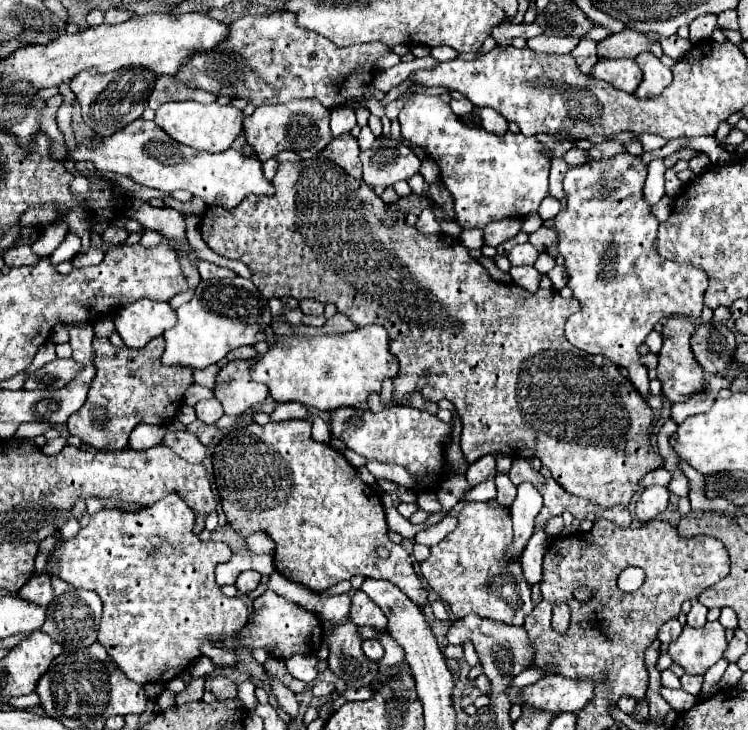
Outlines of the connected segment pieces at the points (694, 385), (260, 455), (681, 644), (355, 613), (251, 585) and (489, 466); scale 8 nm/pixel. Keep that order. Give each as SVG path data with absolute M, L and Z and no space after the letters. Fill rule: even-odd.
M675 316L675 318L669 318L663 326L663 348L659 352L659 366L657 366L657 378L663 386L663 396L667 396L673 404L675 402L683 402L687 400L691 394L697 394L703 390L703 368L701 364L693 358L693 352L691 352L691 346L689 346L689 340L691 340L691 334L695 332L695 326L689 322L689 318L683 318L683 316Z
M309 418L265 426L253 422L221 438L213 452L213 474L229 524L241 538L265 532L277 544L277 572L313 592L359 574L393 582L423 608L429 602L427 590L413 570L411 556L387 536L381 496L357 476L341 452L311 438L311 424ZM379 546L389 550L387 560L377 556Z
M707 622L701 628L683 626L681 636L669 644L669 654L685 673L701 676L721 660L725 648L727 640L721 622Z
M357 590L351 598L351 622L357 626L371 626L371 628L383 630L387 624L387 618L365 592Z
M247 570L247 572L241 572L239 574L239 580L235 582L235 586L237 586L237 590L241 594L247 594L247 592L251 592L251 590L255 590L259 586L259 580L261 580L261 574L259 572Z
M483 456L479 458L477 462L473 462L467 470L467 480L471 486L477 486L479 482L485 482L485 480L493 480L497 474L497 462L495 462L495 456Z

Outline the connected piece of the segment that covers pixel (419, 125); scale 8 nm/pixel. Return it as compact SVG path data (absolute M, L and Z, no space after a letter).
M417 92L415 98L401 110L399 122L401 122L403 138L423 148L427 156L437 162L441 170L441 180L455 200L457 222L465 230L485 228L493 220L529 216L531 212L537 212L541 200L549 194L547 178L549 178L551 158L543 154L545 148L535 136L523 136L513 132L507 132L505 136L489 134L481 126L471 126L465 120L461 120L457 114L453 114L449 104L445 104L439 96L429 96L423 92Z

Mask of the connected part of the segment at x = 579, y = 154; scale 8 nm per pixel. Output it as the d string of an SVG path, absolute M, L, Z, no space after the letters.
M573 148L573 150L569 150L569 152L563 154L563 160L565 160L569 166L579 166L579 164L589 164L591 158L589 158L587 152Z

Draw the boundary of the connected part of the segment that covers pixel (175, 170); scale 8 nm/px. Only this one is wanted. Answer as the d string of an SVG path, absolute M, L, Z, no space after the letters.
M143 118L131 122L127 128L103 138L101 144L95 148L93 148L93 140L83 140L83 144L71 152L71 158L73 160L91 160L95 164L95 168L103 174L121 174L121 176L135 180L141 186L157 188L167 194L171 194L173 190L187 190L195 198L201 198L207 206L221 206L227 210L235 208L249 194L267 194L269 196L275 192L273 184L263 176L263 164L257 160L257 156L245 156L243 150L235 150L235 148L229 148L225 152L195 150L195 148L175 142L155 122L147 122Z

